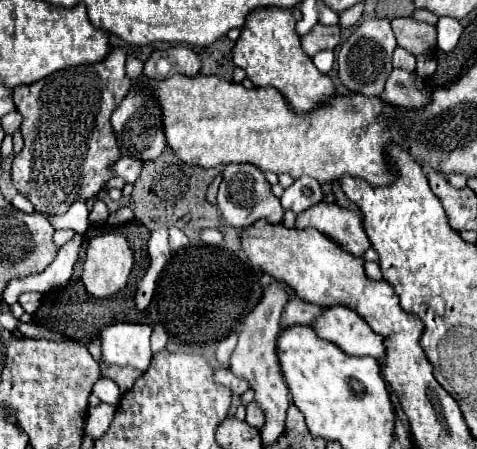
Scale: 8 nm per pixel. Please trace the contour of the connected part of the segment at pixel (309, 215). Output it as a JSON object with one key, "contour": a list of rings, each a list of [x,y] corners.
{"contour":[[[318,202],[310,206],[298,216],[296,228],[316,228],[354,256],[362,256],[372,246],[362,228],[360,214],[338,204]]]}

